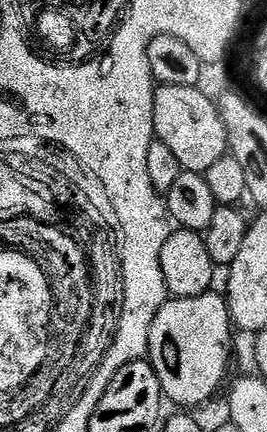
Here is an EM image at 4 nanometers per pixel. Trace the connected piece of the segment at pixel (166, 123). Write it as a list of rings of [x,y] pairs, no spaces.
[[[159,86],[155,90],[153,102],[153,122],[155,139],[160,140],[169,150],[173,150],[177,162],[181,162],[184,172],[206,174],[213,162],[228,155],[227,131],[219,113],[218,103],[203,93],[202,87]]]

